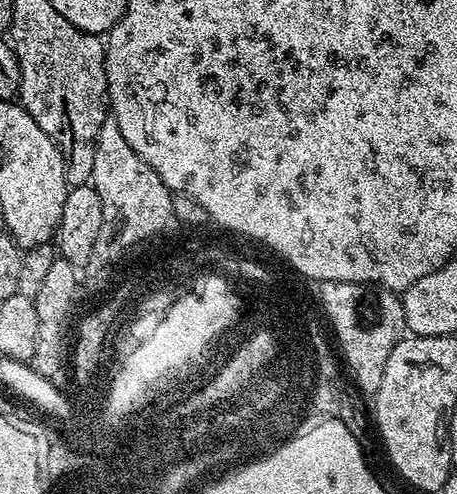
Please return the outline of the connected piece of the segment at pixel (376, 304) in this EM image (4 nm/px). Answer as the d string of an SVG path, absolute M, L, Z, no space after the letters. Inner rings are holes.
M326 281L325 283L319 284L318 290L320 290L320 297L318 295L318 307L322 312L323 318L326 320L327 326L332 326L332 331L336 334L336 339L340 342L340 351L344 354L344 361L342 359L343 366L346 368L348 366L348 371L352 374L350 377L351 382L355 384L357 388L365 396L368 397L375 396L378 385L382 385L382 373L386 373L386 359L390 357L390 353L394 349L394 345L398 345L398 341L405 338L406 328L404 326L404 300L401 298L397 292L386 289L385 287L377 287L374 283L351 283L350 281Z

